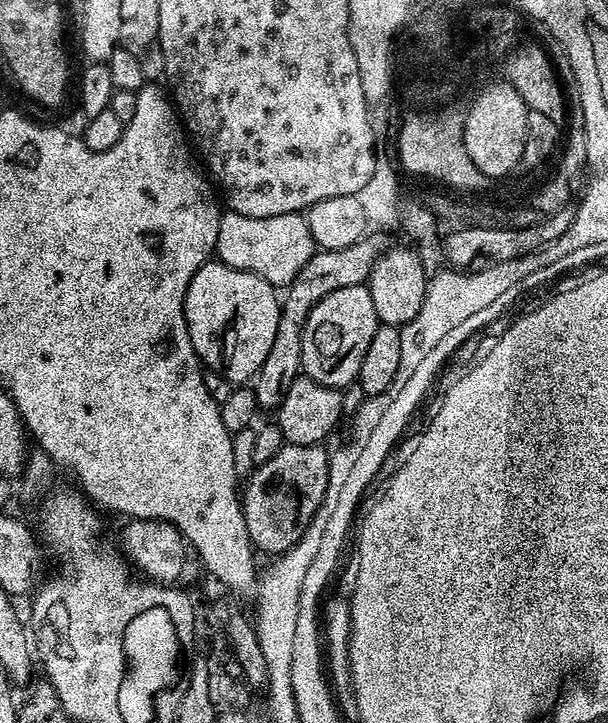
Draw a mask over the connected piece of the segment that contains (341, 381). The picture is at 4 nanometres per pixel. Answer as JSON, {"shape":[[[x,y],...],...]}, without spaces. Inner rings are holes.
{"shape":[[[364,284],[346,286],[346,290],[326,294],[326,298],[310,310],[302,330],[300,367],[303,375],[327,388],[342,389],[348,383],[356,382],[362,357],[374,338],[377,326],[374,298],[370,298],[370,290]]]}

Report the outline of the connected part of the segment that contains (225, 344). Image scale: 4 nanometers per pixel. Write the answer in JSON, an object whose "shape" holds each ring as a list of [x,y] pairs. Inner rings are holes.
{"shape":[[[216,258],[203,264],[190,278],[184,299],[190,342],[201,365],[209,373],[217,372],[229,380],[232,386],[247,385],[266,362],[274,334],[278,334],[280,302],[277,289],[254,273],[232,269]]]}

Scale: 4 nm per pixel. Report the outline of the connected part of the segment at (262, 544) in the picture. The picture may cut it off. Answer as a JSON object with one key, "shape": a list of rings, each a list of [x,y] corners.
{"shape":[[[286,442],[270,462],[255,465],[248,473],[239,507],[244,529],[257,553],[281,554],[302,538],[326,492],[328,456],[329,449],[324,444],[298,446]]]}

